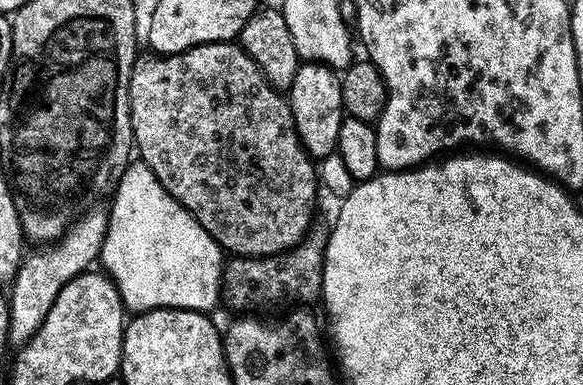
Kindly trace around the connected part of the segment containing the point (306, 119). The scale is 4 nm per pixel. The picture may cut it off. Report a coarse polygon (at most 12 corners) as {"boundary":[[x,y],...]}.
{"boundary":[[302,62],[289,89],[299,139],[318,161],[345,118],[340,72]]}

